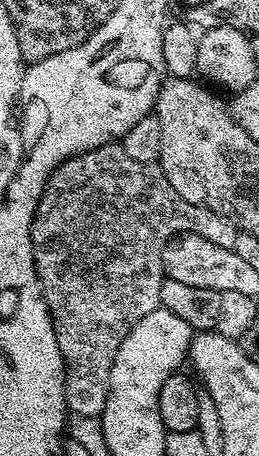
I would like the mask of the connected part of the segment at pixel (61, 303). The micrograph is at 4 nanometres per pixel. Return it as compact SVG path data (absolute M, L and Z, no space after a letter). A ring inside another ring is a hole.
M112 143L97 147L93 151L85 151L81 155L70 157L68 161L55 168L53 175L47 180L47 186L41 195L39 206L35 209L35 218L31 224L31 242L35 252L35 270L43 288L43 297L47 300L47 309L51 313L53 331L57 335L57 347L61 347L61 355L63 356L65 399L67 400L68 414L75 416L76 413L79 417L102 418L105 411L105 399L109 395L109 375L113 367L113 359L121 347L124 335L138 321L145 319L145 315L149 315L149 311L160 308L159 292L165 276L163 272L163 249L167 242L180 233L196 233L205 239L209 239L209 243L217 243L217 247L234 249L239 232L240 230L235 222L228 217L223 217L221 214L213 212L212 209L206 209L204 205L194 205L185 199L181 199L181 195L177 195L177 191L173 191L173 187L162 169L155 165L137 163L137 159L129 159L129 155L125 155L122 144Z

